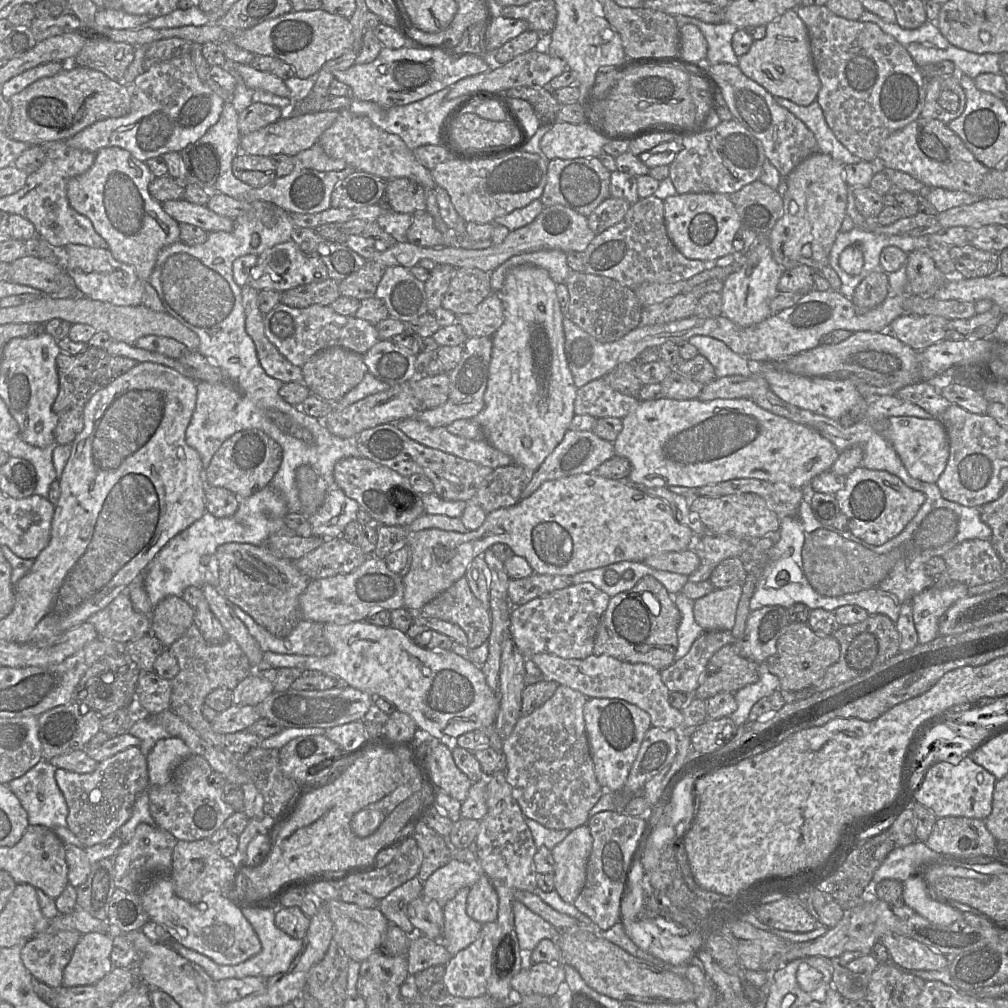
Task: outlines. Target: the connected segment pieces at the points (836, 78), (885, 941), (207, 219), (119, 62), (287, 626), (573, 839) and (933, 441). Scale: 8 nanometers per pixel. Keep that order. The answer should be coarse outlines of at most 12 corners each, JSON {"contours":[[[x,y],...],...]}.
{"contours":[[[795,10],[838,141],[877,163],[926,80],[873,22]],[[883,933],[879,941],[911,970],[948,967],[947,957],[910,937]],[[185,199],[161,205],[176,222],[231,232],[233,219]],[[87,38],[74,61],[122,82],[134,60],[126,42]],[[235,542],[217,589],[273,636],[302,619],[310,582],[294,561]],[[579,826],[552,850],[554,890],[573,904],[593,838]],[[891,416],[874,429],[911,477],[937,482],[950,453],[939,419]]]}

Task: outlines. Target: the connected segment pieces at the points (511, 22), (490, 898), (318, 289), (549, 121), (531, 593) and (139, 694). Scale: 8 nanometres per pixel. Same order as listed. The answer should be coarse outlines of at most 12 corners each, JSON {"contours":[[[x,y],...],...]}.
{"contours":[[[493,16],[482,36],[484,56],[529,29],[523,19]],[[486,874],[469,888],[467,915],[494,922],[498,896]],[[328,278],[283,291],[293,308],[330,306],[339,283]],[[516,87],[510,98],[527,101],[540,125],[557,121],[560,103],[545,87]],[[534,573],[511,579],[513,607],[566,588],[572,577]],[[141,672],[135,704],[151,715],[170,709],[170,680]]]}

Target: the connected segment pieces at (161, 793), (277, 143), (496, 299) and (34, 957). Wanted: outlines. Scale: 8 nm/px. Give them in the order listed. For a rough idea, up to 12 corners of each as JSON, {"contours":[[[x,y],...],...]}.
{"contours":[[[192,754],[150,785],[157,827],[209,839],[235,810]],[[339,111],[285,114],[240,135],[240,152],[294,157]],[[499,293],[457,316],[468,338],[490,337],[504,321]],[[58,915],[26,941],[33,977],[59,988],[81,936]]]}

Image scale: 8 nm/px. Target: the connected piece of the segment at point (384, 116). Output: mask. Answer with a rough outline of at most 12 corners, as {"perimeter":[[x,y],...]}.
{"perimeter":[[449,86],[405,105],[352,98],[349,109],[398,135],[412,151],[438,144],[443,118],[461,99]]}

